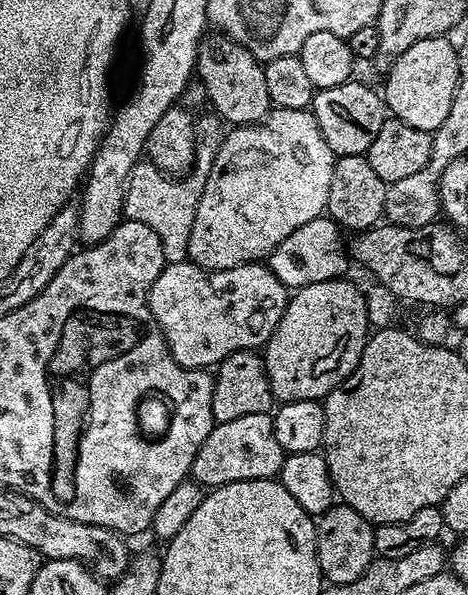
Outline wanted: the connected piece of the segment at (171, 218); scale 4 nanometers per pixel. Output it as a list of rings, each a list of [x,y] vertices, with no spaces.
[[[219,119],[200,120],[196,137],[196,160],[191,172],[173,178],[158,171],[150,162],[141,162],[132,167],[132,175],[128,177],[128,187],[124,198],[124,215],[129,220],[146,222],[158,234],[162,242],[165,261],[169,264],[180,264],[188,259],[190,246],[190,230],[194,226],[194,214],[198,206],[198,198],[202,198],[202,190],[206,186],[206,178],[210,174],[210,166],[214,166],[214,158],[220,149],[222,124]]]

